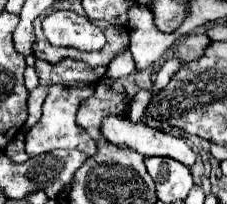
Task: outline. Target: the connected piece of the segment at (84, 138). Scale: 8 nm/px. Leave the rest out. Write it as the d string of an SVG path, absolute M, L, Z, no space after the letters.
M57 84L57 86L51 86L51 92L43 104L43 116L41 120L27 132L27 154L29 156L37 156L41 152L51 152L51 150L57 150L57 148L79 148L83 152L89 152L89 156L95 154L95 144L91 140L91 136L81 130L77 124L75 124L75 114L81 106L83 100L87 100L89 96L93 96L95 92L95 86L93 84Z

